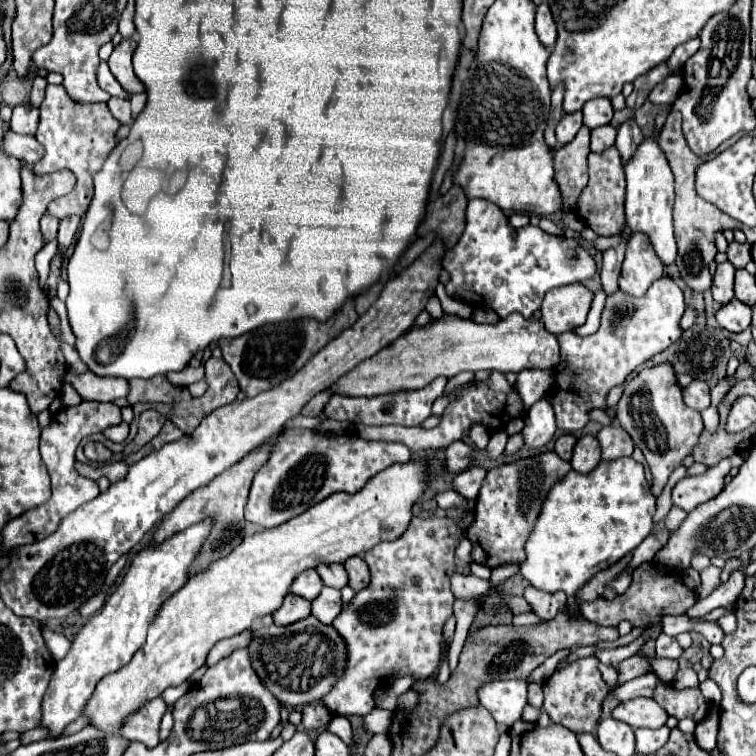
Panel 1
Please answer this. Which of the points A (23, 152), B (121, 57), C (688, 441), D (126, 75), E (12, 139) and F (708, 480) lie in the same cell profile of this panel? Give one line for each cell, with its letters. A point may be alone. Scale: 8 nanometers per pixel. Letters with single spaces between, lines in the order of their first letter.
A E
B D
C
F

